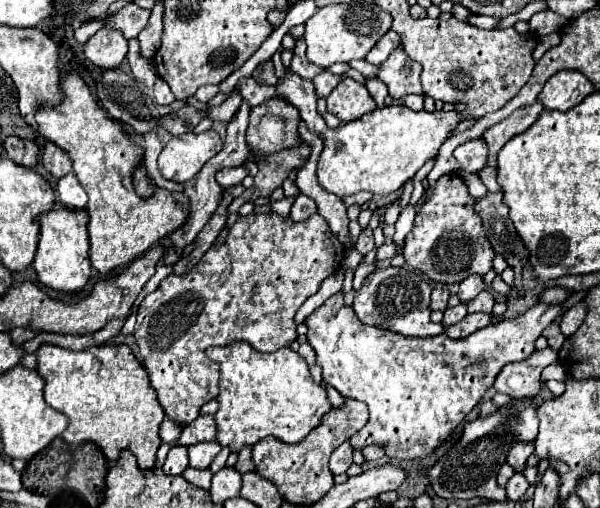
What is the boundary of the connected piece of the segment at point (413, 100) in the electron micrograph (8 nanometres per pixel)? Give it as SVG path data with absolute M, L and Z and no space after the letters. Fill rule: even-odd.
M406 95L404 99L395 100L391 97L385 99L385 105L404 105L412 111L422 111L422 103L424 103L424 95Z

